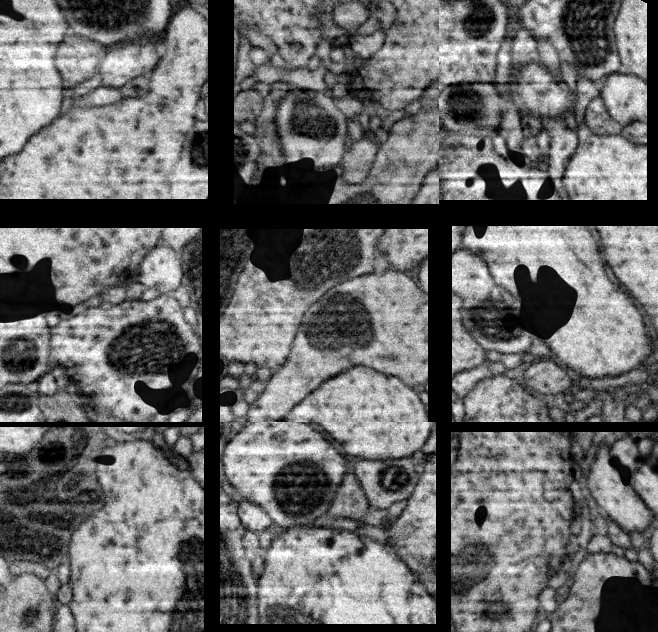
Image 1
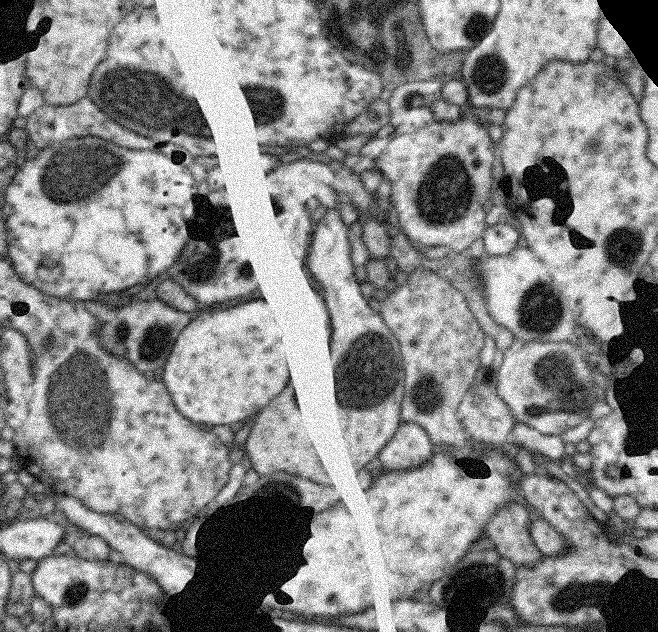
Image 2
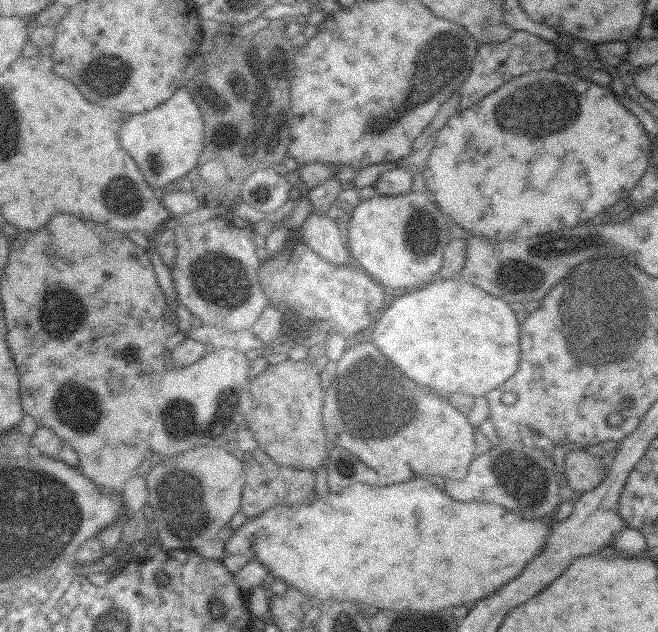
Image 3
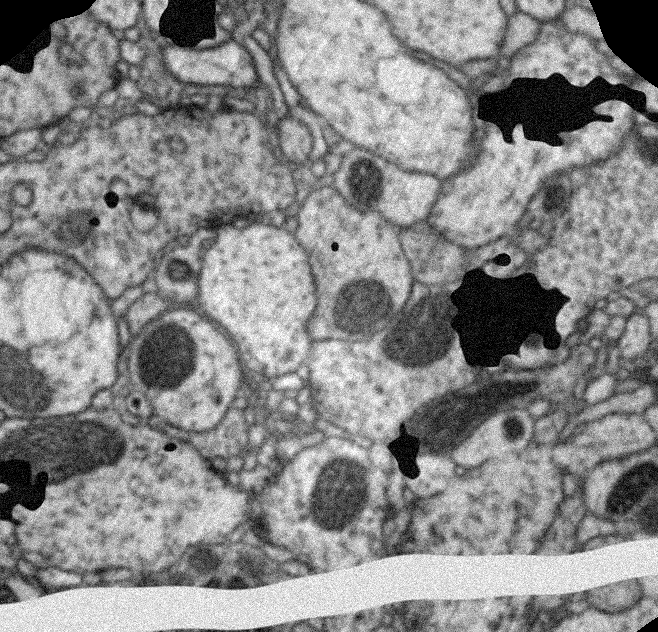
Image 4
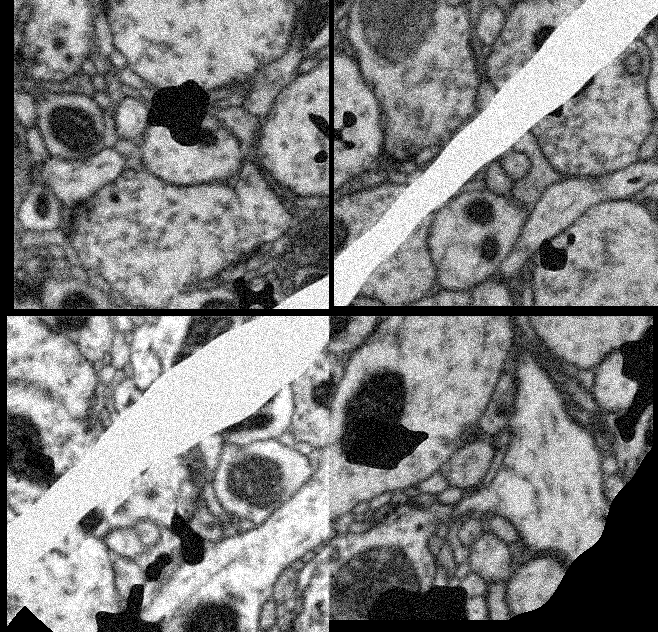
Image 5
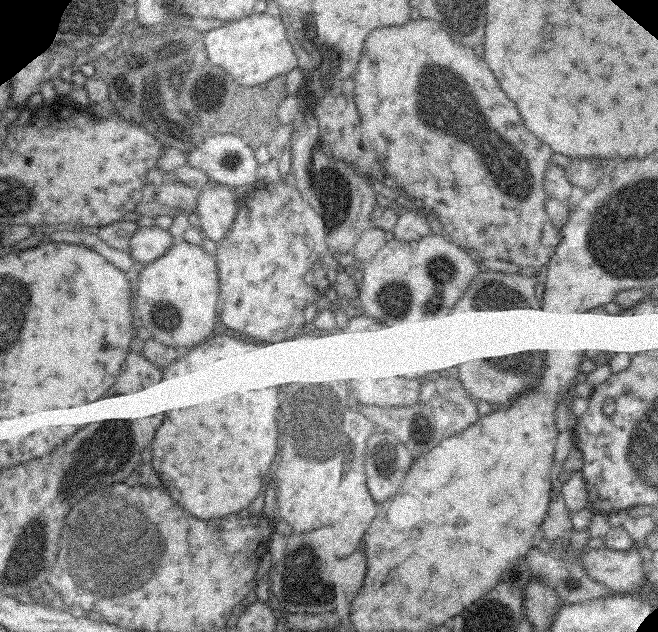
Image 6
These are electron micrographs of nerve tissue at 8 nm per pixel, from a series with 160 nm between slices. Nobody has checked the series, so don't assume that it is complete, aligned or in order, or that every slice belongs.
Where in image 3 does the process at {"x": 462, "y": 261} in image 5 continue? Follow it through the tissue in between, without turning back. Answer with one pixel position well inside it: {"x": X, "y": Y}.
{"x": 519, "y": 479}

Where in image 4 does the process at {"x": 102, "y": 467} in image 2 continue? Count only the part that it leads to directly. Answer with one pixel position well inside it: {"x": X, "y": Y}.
{"x": 231, "y": 168}

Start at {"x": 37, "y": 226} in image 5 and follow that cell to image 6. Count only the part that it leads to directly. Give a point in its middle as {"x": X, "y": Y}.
{"x": 229, "y": 160}

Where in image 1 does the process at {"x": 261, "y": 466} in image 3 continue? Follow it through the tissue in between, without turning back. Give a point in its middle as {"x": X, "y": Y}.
{"x": 355, "y": 163}

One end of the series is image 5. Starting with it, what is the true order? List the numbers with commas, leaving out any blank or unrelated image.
5, 6, 3, 2, 1, 4

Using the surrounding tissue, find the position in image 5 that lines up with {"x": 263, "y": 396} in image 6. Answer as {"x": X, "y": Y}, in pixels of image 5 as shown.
{"x": 286, "y": 191}

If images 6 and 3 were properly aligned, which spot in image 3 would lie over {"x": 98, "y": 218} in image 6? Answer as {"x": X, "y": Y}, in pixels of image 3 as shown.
{"x": 401, "y": 141}

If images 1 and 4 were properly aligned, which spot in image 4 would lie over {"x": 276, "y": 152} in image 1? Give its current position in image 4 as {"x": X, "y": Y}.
{"x": 513, "y": 388}

